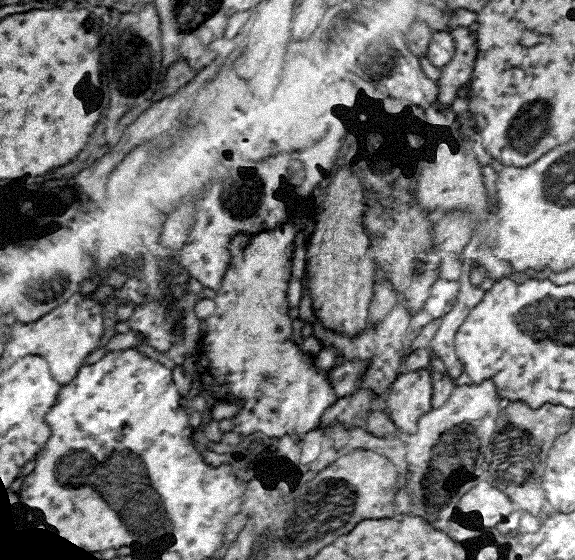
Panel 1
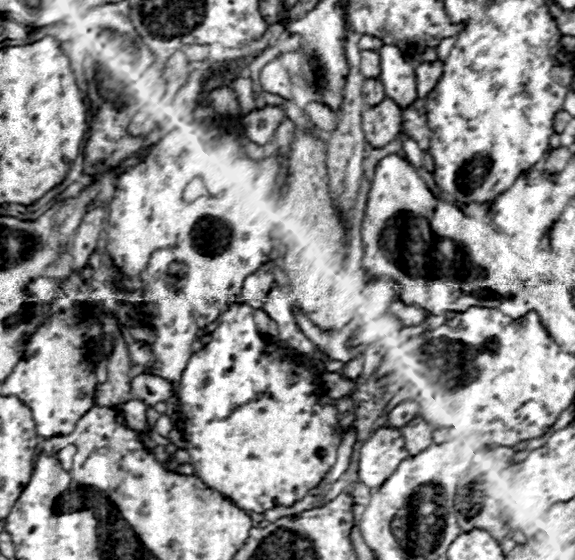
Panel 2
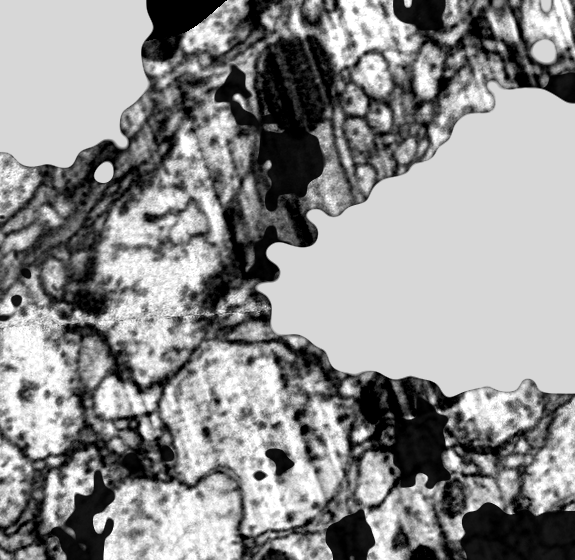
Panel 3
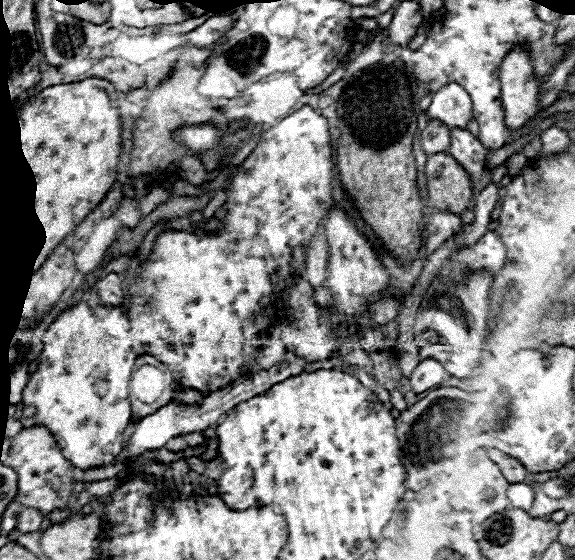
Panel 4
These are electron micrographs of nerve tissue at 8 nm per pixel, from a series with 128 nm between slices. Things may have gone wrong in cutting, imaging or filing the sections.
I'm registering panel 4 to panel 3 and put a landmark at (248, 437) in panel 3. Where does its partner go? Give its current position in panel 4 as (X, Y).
(297, 468)

